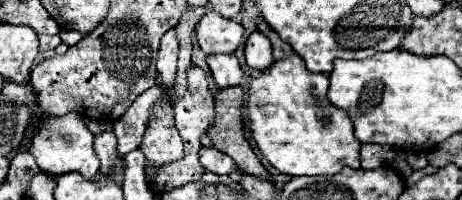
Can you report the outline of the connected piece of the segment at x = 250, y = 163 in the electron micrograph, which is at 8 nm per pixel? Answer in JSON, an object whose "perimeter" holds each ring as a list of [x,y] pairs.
{"perimeter":[[[242,87],[214,91],[216,117],[214,117],[214,125],[208,129],[208,137],[212,139],[212,145],[228,153],[244,173],[270,181],[268,171],[262,167],[248,139],[244,137],[242,117],[240,117],[244,100],[245,91]]]}

